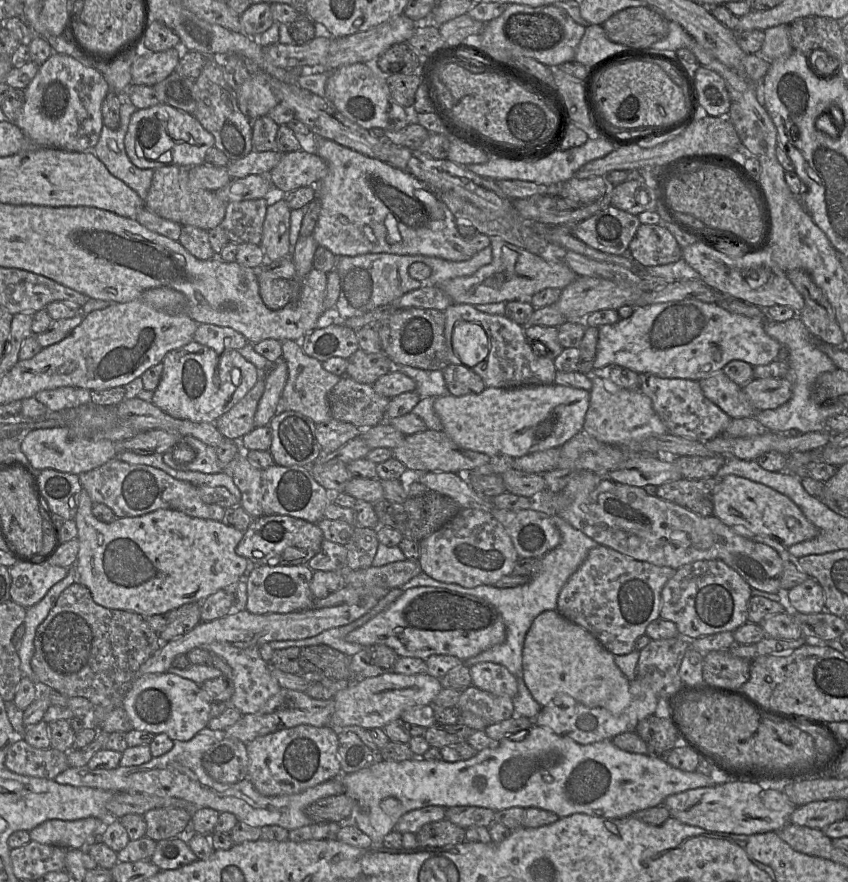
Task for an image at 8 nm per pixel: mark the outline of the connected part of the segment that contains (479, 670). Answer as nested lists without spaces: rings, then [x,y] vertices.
[[[479,662],[470,667],[472,686],[496,696],[513,698],[518,690],[517,678],[497,663]]]

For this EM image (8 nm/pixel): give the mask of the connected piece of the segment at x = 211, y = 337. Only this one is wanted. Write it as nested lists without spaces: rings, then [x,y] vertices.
[[[204,323],[198,324],[194,340],[213,349],[217,354],[227,350],[239,351],[249,343],[242,334],[232,328]]]

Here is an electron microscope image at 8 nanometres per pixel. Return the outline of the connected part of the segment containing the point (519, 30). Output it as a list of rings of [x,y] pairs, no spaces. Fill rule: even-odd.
[[[542,13],[511,15],[504,25],[504,33],[511,42],[533,50],[551,48],[562,39],[559,23]]]

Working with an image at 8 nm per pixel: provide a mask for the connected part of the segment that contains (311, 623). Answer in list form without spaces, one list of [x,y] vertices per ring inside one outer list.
[[[363,598],[352,604],[302,610],[287,614],[252,614],[244,610],[213,621],[200,622],[188,633],[170,640],[159,648],[141,665],[135,674],[135,679],[146,674],[168,673],[177,656],[186,655],[195,648],[201,648],[209,651],[210,654],[216,654],[223,658],[232,669],[231,681],[234,692],[228,706],[235,707],[242,715],[253,714],[281,690],[278,681],[271,675],[269,664],[260,656],[259,648],[261,645],[271,641],[310,638],[325,630],[347,625],[368,613],[377,605],[378,601],[375,598]]]

